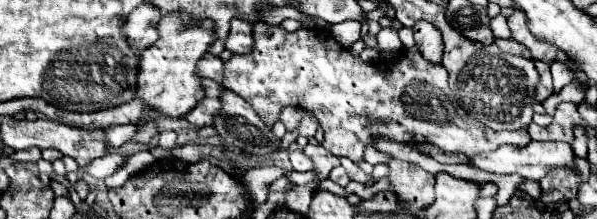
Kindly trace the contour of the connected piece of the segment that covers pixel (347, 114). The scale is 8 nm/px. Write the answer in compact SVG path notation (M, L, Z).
M257 23L257 27L253 27L253 39L255 43L251 53L233 55L229 61L225 61L223 85L241 95L257 111L257 115L261 115L267 127L273 127L277 123L279 111L285 105L311 111L325 131L325 139L321 145L337 157L349 157L351 161L359 163L363 159L365 145L371 145L373 135L385 135L401 143L433 143L443 151L457 151L465 155L495 151L501 145L525 147L525 143L531 141L525 129L493 131L465 115L465 111L461 111L461 107L457 107L457 103L453 103L453 97L449 95L445 67L427 63L415 47L403 51L397 63L369 65L355 57L349 49L333 43L333 37L325 29L297 29L289 33L281 27Z

